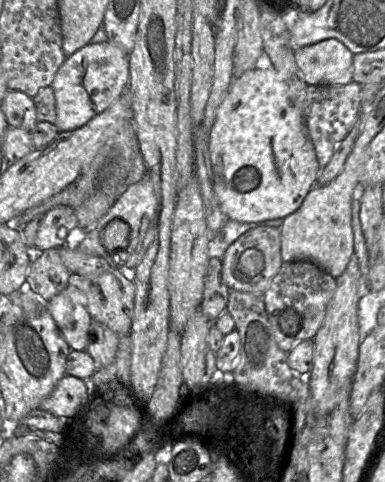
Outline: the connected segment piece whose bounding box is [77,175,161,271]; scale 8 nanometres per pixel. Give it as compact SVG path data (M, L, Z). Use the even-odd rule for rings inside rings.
M146 175L140 181L131 184L108 212L90 230L87 230L85 239L77 248L88 255L94 255L105 259L111 267L117 267L122 271L133 271L142 261L156 237L160 209L160 190L158 187L155 187L152 180ZM115 219L123 220L130 226L130 239L126 247L117 247L108 251L101 244L100 234L106 226Z

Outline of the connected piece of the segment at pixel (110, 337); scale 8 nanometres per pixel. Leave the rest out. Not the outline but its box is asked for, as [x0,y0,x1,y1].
[86,319,119,368]

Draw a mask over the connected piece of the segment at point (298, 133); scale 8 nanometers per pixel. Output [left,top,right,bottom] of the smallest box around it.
[209,68,321,222]

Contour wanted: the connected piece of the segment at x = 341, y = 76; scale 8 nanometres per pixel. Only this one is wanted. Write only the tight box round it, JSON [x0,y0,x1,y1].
[294,38,353,85]

